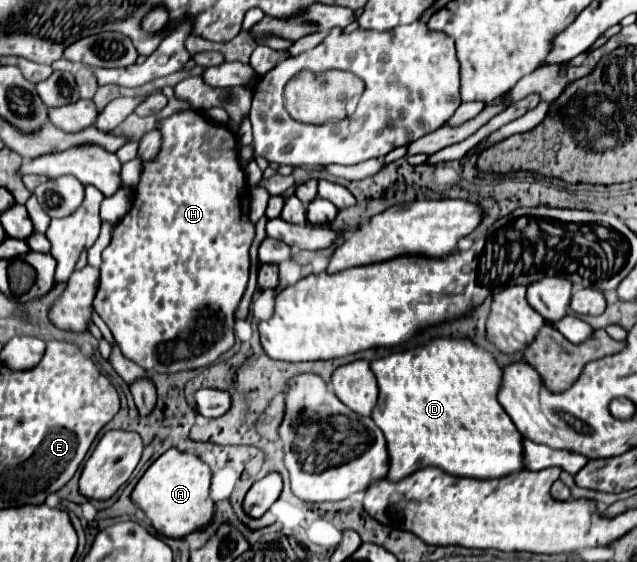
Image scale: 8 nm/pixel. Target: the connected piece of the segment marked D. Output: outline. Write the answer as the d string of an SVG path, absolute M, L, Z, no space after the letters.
M437 339L423 347L371 361L371 371L379 381L379 401L371 417L385 433L387 449L391 451L391 469L387 475L391 481L401 481L423 465L441 467L445 473L473 479L501 479L525 469L523 435L497 401L503 371L491 353L471 341Z

